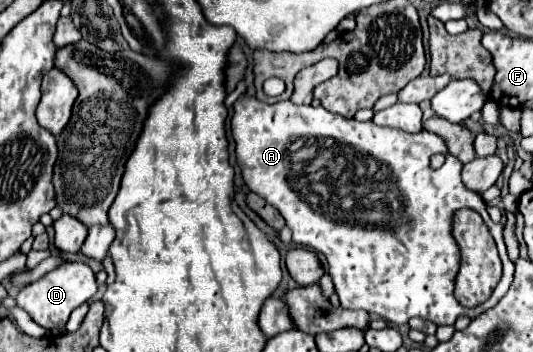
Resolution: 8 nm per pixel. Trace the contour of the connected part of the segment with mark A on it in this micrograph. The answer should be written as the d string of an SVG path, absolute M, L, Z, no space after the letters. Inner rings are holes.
M242 95L236 103L234 103L234 117L232 117L232 137L234 137L234 131L236 131L236 161L242 169L242 177L248 185L250 191L258 193L260 197L264 197L270 205L274 205L282 217L286 219L286 225L290 227L292 231L292 241L300 247L306 247L306 249L312 249L316 253L322 253L328 261L328 273L332 277L332 283L334 283L334 289L336 289L336 295L340 297L340 305L344 309L364 309L372 315L378 315L382 317L386 323L396 323L396 325L402 325L402 323L408 323L412 317L420 317L420 319L426 319L426 321L432 321L434 325L454 325L454 321L460 317L460 315L468 315L468 317L478 317L480 313L484 313L486 309L494 307L502 295L508 291L510 283L512 283L512 275L514 275L514 263L508 259L506 255L506 245L504 245L504 237L502 237L502 231L504 227L500 223L494 223L486 211L486 203L482 197L478 197L476 193L468 191L464 185L462 185L462 179L460 179L460 171L462 171L462 163L460 161L454 161L454 157L450 157L448 149L446 149L446 143L442 141L442 137L430 133L430 131L420 131L420 133L406 133L406 131L398 131L398 129L392 129L392 127L378 127L374 125L372 121L366 121L366 123L360 123L356 119L346 119L342 115L334 115L330 111L326 111L324 107L302 107L302 105L294 105L292 101L278 101L278 103L262 103L258 101L256 97L246 97ZM434 153L442 153L446 155L446 161L442 167L434 169L430 167L430 157ZM460 207L470 207L474 211L478 211L482 215L482 219L486 221L496 245L498 245L498 253L500 253L500 259L502 259L502 265L504 265L504 273L502 273L502 279L500 283L496 285L494 293L490 295L490 299L478 307L472 307L472 309L466 309L462 307L456 299L454 299L454 279L456 279L456 273L460 269L460 253L458 253L458 247L454 245L454 237L450 235L450 229L452 229L452 215L456 209Z

